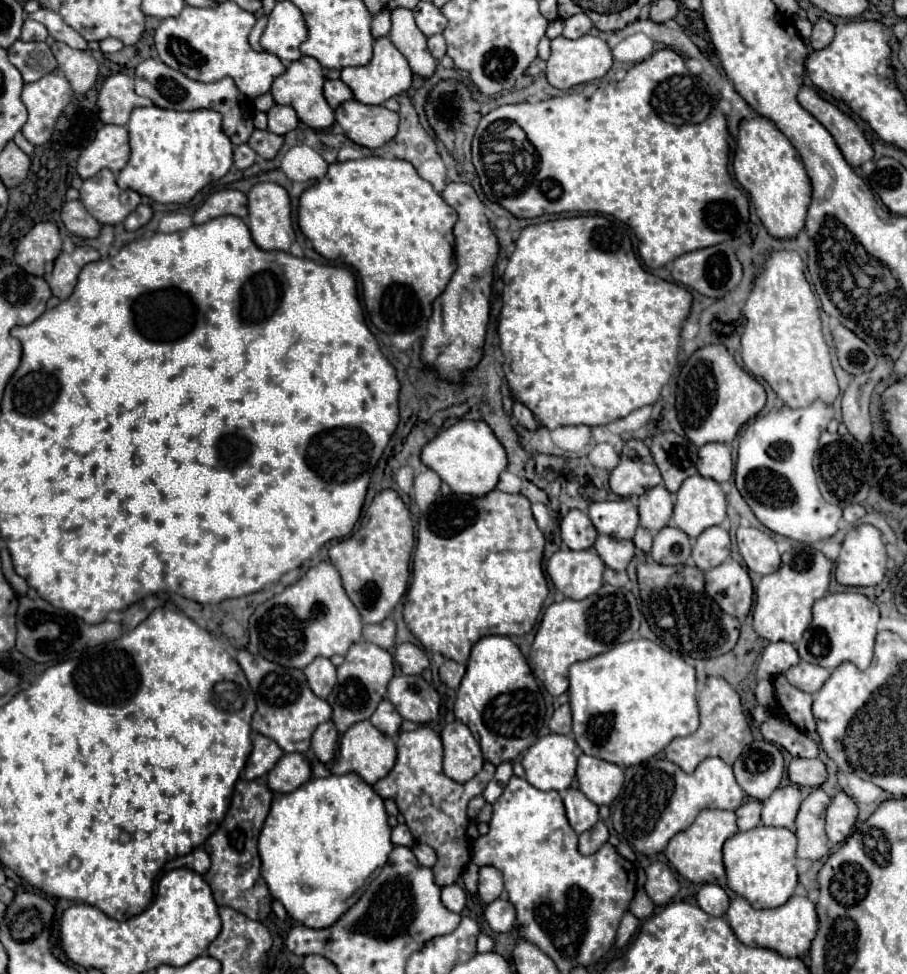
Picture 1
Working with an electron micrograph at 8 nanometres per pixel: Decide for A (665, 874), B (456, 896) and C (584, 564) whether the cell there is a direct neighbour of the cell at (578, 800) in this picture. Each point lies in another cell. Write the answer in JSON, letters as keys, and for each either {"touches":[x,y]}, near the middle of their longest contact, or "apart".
{"A":"apart","B":"apart","C":"apart"}

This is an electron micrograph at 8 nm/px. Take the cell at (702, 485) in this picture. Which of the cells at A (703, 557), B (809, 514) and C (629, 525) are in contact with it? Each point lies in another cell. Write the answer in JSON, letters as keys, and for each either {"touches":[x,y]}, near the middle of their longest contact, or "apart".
{"A":{"touches":[704,530]},"B":{"touches":[734,477]},"C":"apart"}

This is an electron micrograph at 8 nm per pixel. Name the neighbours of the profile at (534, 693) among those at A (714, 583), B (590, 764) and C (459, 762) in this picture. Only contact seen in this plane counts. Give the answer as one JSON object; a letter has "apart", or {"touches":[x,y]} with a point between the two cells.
{"A":"apart","B":"apart","C":{"touches":[473,737]}}

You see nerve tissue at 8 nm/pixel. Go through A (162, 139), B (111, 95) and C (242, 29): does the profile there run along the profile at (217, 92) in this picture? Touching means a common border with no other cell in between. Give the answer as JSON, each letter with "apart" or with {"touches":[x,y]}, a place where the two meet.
{"A":{"touches":[195,110]},"B":{"touches":[139,94]},"C":{"touches":[205,82]}}

